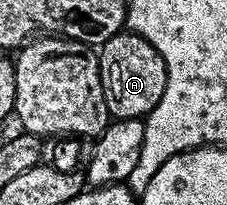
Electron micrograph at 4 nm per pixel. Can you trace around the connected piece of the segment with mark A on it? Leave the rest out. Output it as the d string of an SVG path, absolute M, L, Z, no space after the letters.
M123 31L98 50L98 66L100 67L100 83L104 87L104 103L108 103L108 111L113 120L145 119L160 103L160 95L164 95L166 86L166 64L139 33Z

